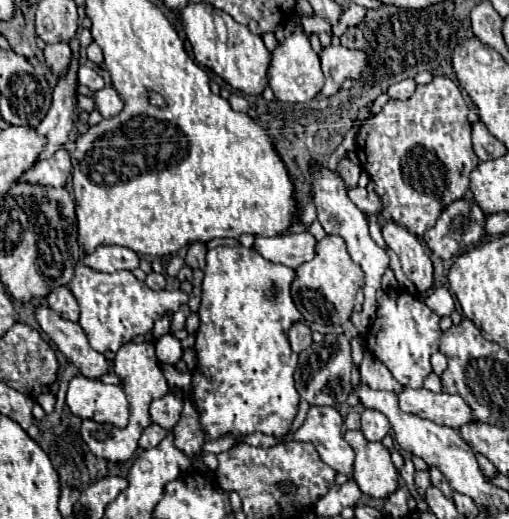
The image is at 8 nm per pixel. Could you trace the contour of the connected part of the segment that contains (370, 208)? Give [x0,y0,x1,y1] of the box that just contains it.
[348,187,382,215]

